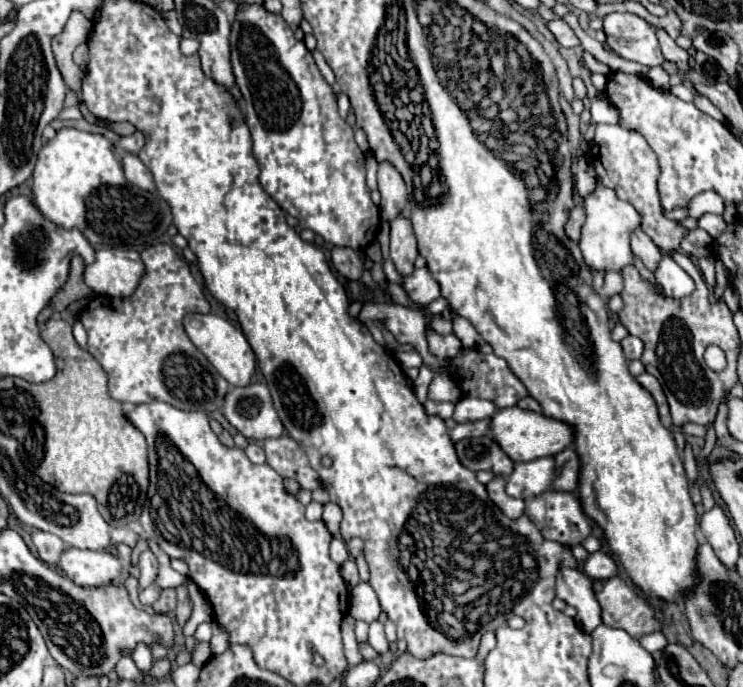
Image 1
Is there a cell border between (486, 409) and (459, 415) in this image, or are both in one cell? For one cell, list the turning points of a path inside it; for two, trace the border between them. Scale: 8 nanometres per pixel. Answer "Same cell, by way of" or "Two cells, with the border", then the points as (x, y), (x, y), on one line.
Same cell, by way of (464, 405)

